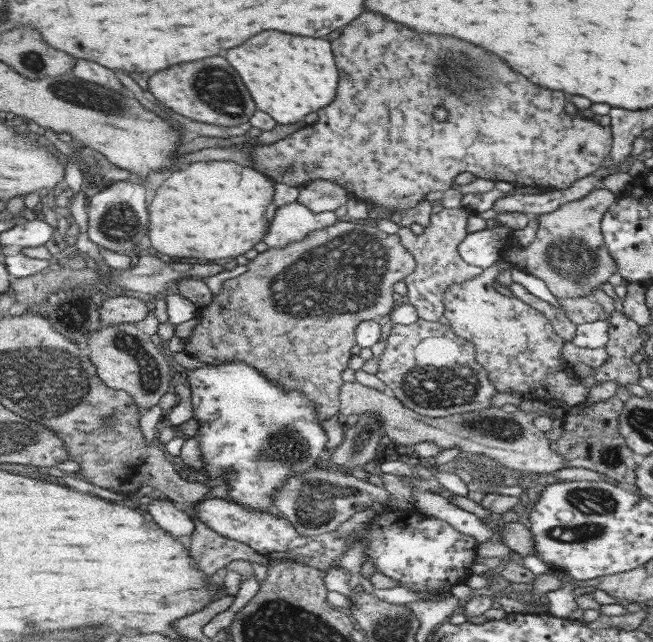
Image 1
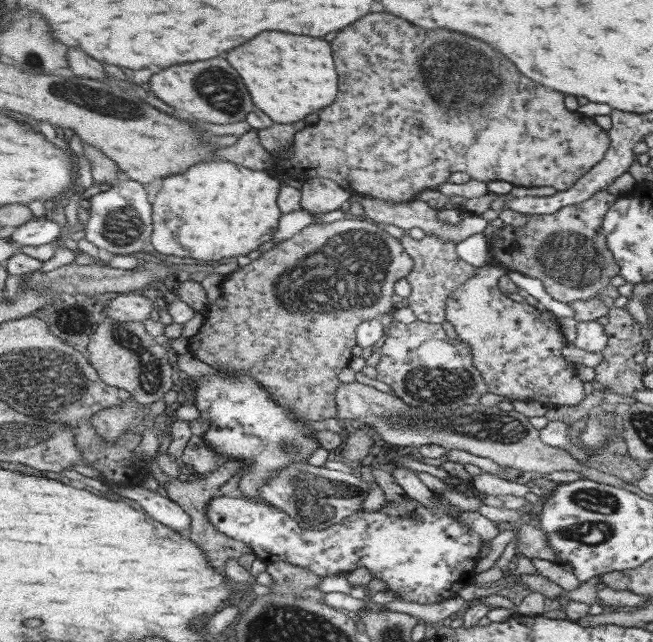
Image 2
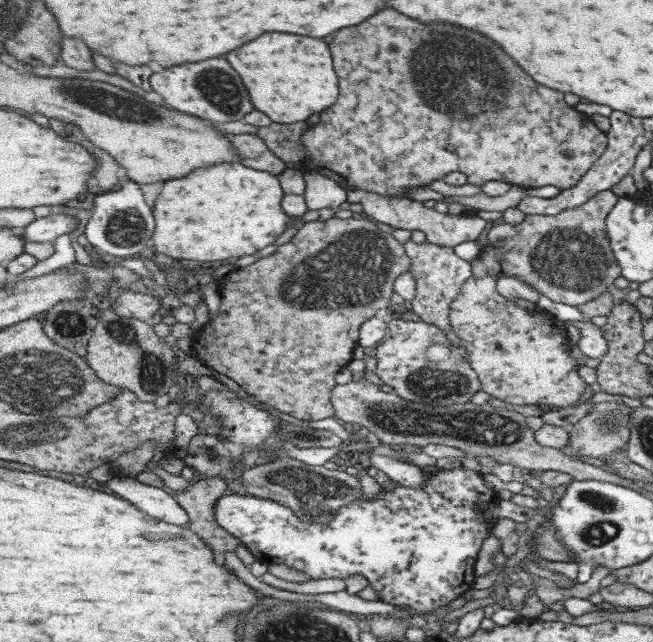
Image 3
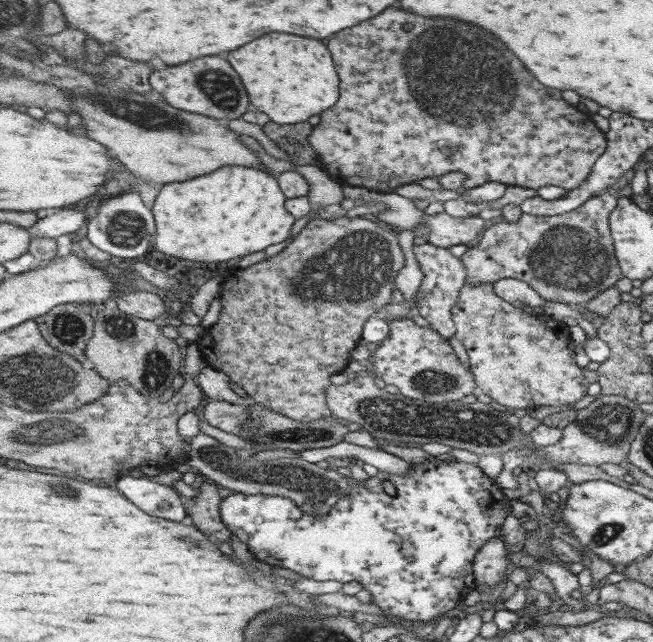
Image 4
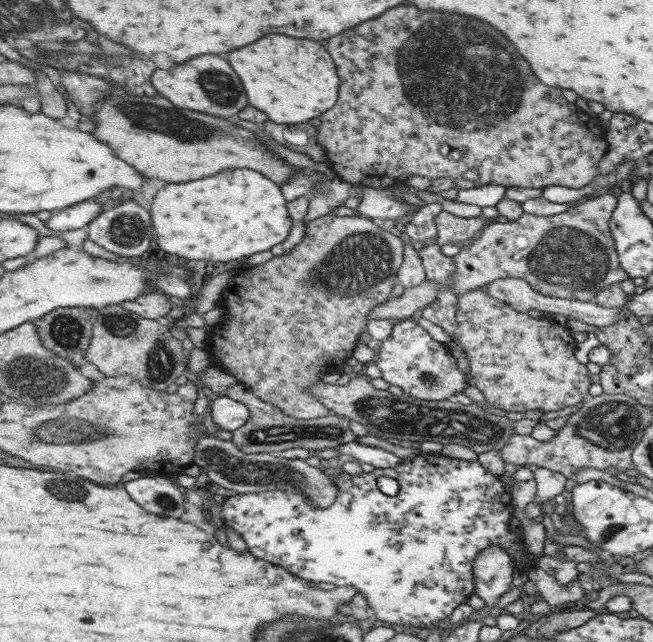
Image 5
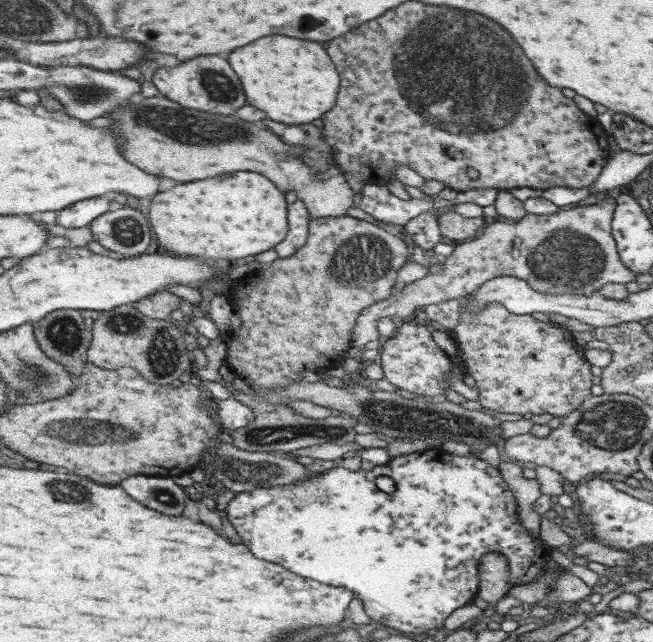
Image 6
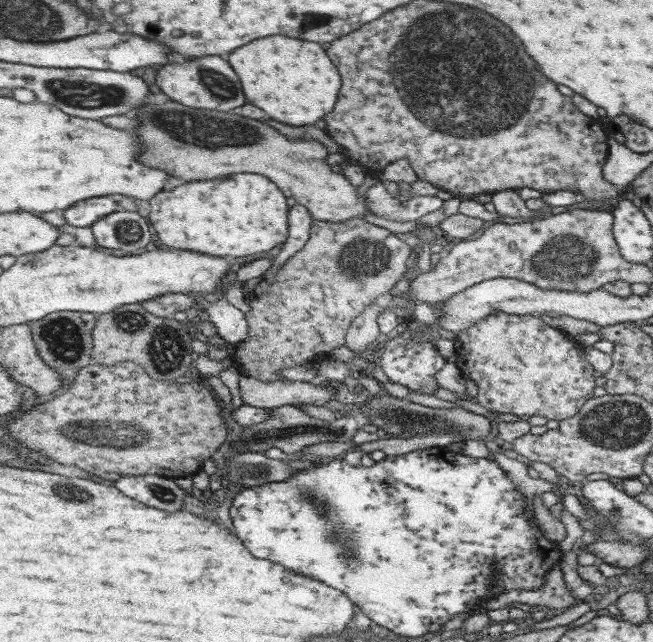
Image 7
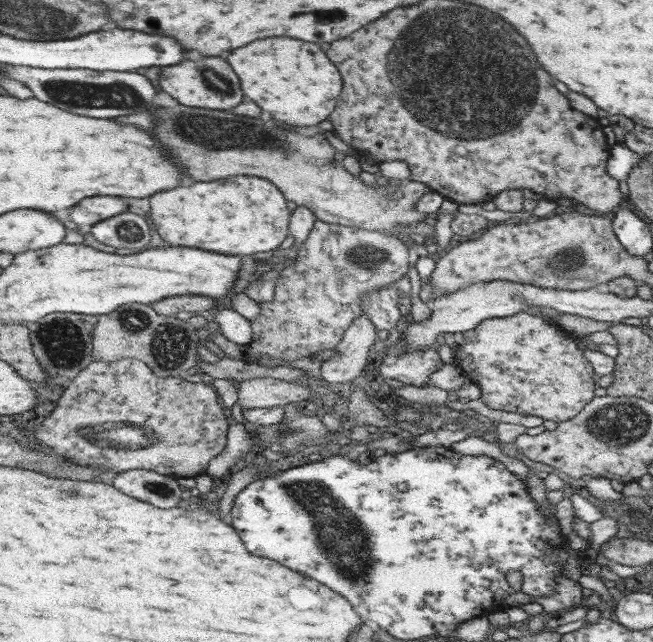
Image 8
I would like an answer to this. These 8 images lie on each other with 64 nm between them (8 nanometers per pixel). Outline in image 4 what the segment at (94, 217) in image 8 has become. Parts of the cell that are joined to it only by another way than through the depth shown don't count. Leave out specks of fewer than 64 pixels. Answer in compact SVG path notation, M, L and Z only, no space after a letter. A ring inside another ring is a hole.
M85 207L81 210L60 209L57 213L38 219L37 222L30 227L34 237L49 237L57 239L63 235L70 235L77 232L79 228L87 226L90 219L87 218Z

